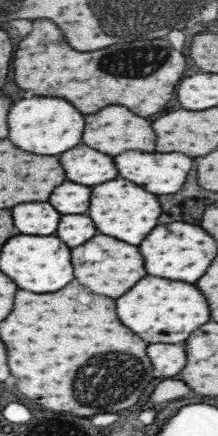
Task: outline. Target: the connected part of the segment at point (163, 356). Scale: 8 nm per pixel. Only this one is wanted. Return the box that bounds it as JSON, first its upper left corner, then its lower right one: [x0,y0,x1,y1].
[148,344,186,378]

